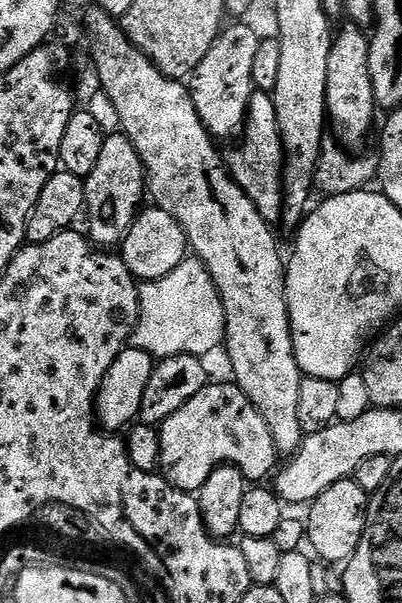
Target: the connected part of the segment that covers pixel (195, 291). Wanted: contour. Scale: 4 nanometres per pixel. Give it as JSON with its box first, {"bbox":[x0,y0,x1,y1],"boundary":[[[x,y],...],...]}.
{"bbox":[131,257,226,360],"boundary":[[[186,257],[166,277],[145,279],[139,284],[140,288],[140,316],[136,328],[132,330],[131,346],[145,351],[147,355],[157,360],[179,355],[199,355],[208,357],[211,351],[225,346],[226,313],[222,309],[222,297],[202,261],[195,257]]]}

